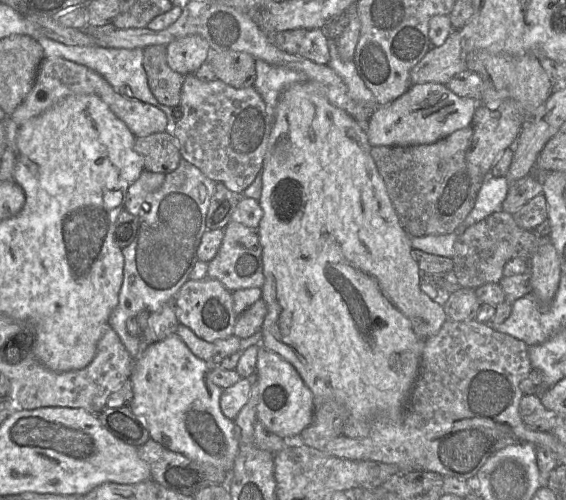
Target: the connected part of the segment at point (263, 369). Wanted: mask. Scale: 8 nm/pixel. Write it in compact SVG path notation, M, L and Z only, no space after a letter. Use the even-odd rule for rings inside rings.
M259 345L256 367L256 381L259 390L258 421L281 438L300 435L313 420L312 391L289 362L278 354L265 349L262 345Z

